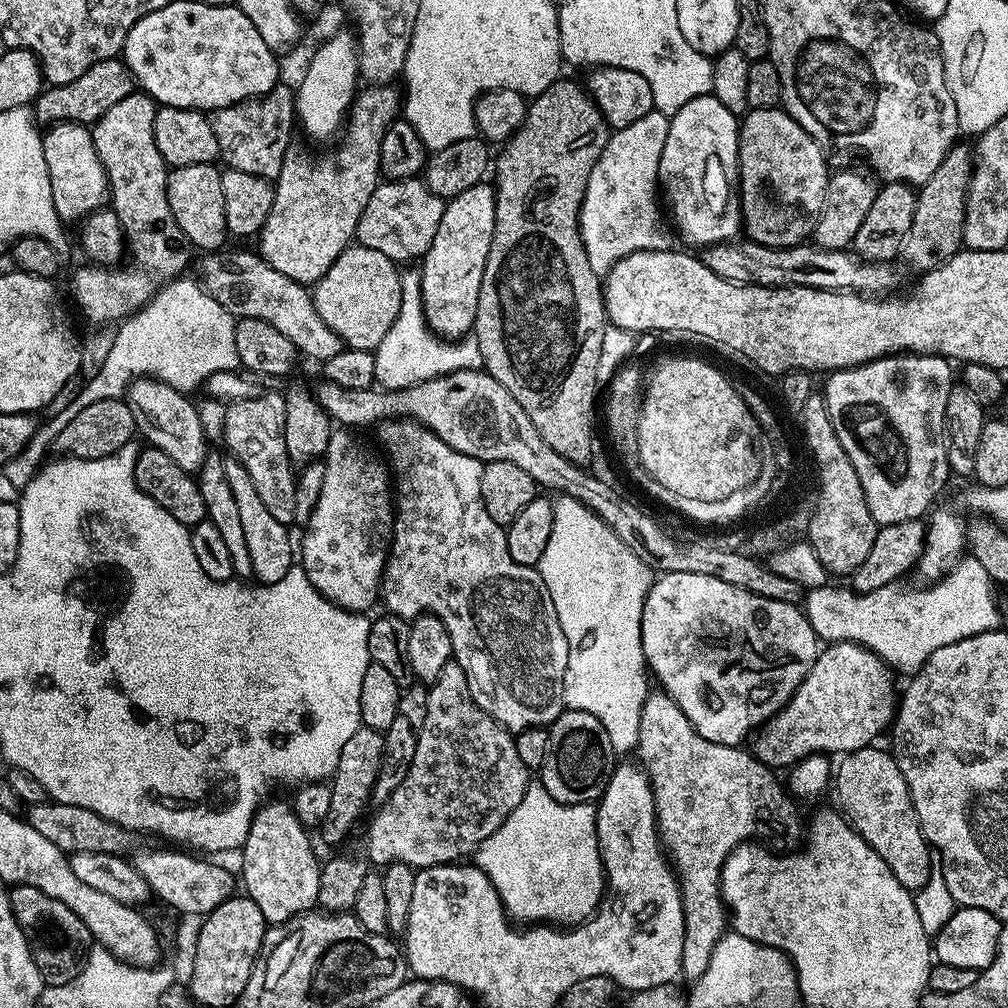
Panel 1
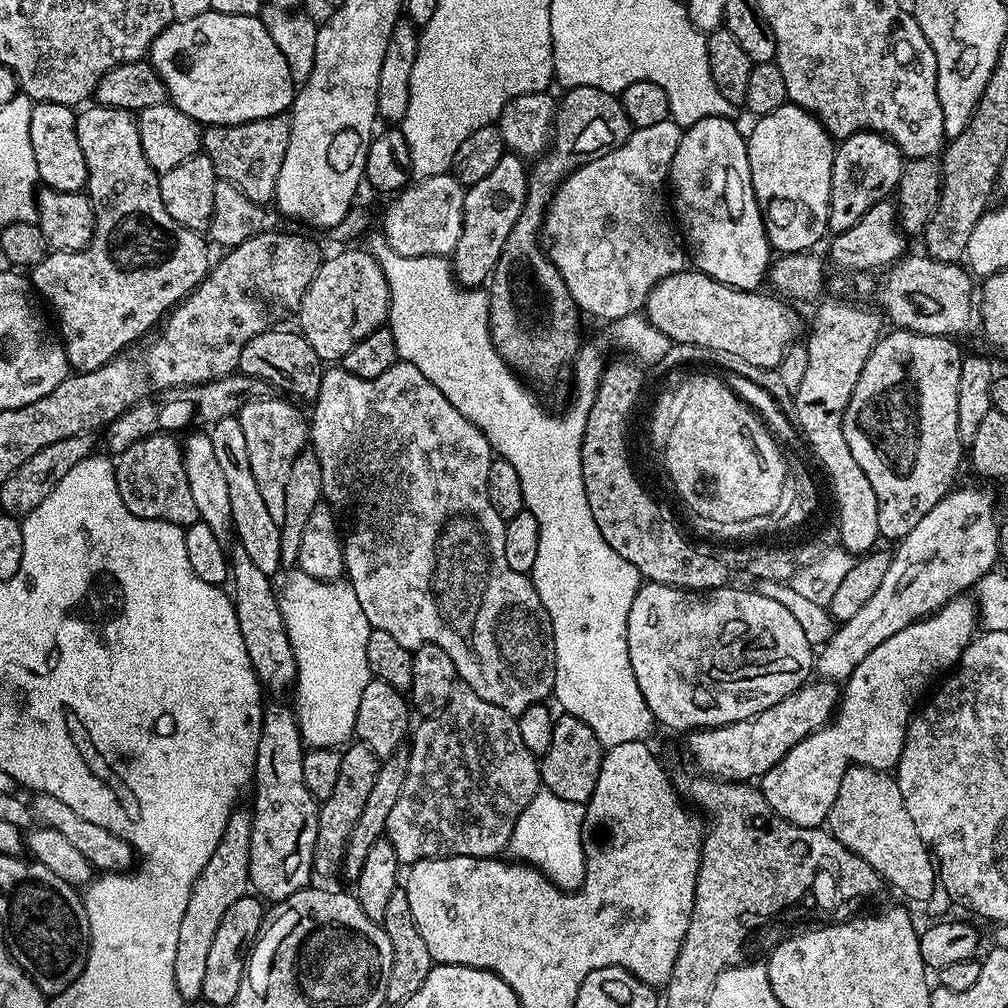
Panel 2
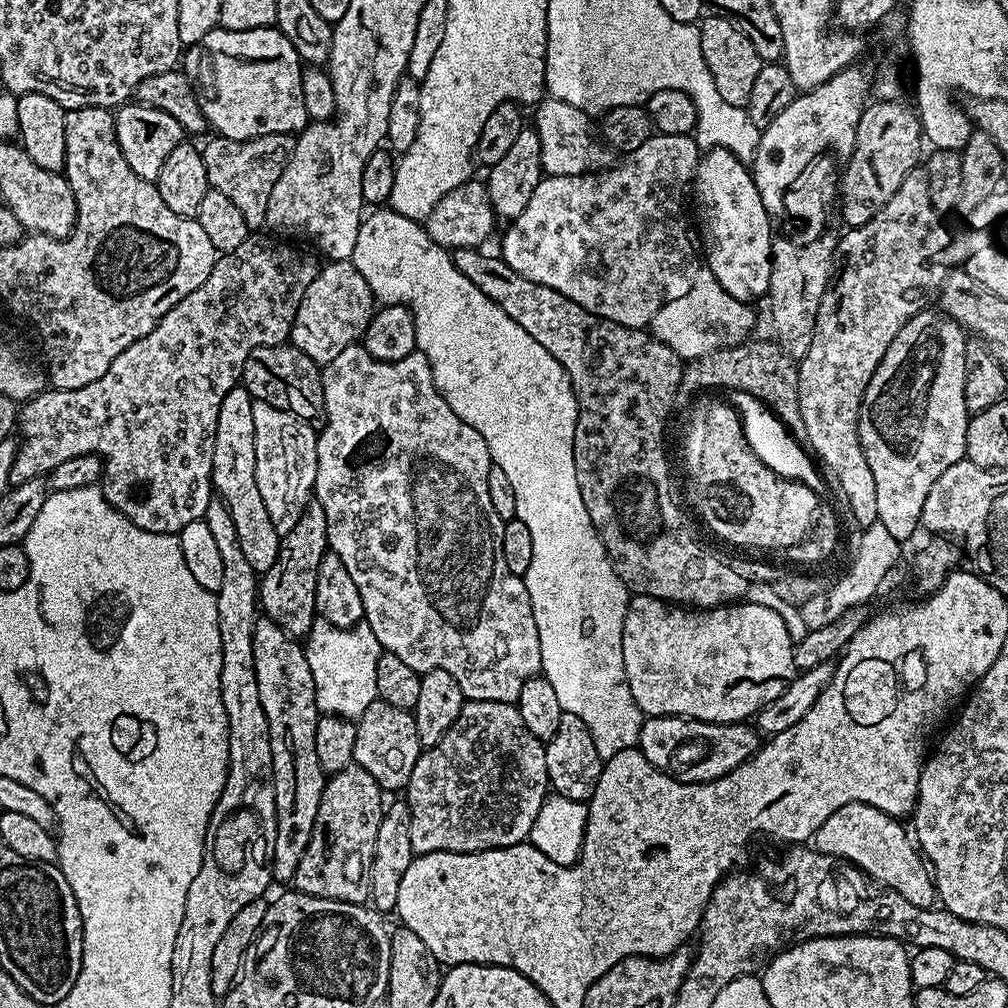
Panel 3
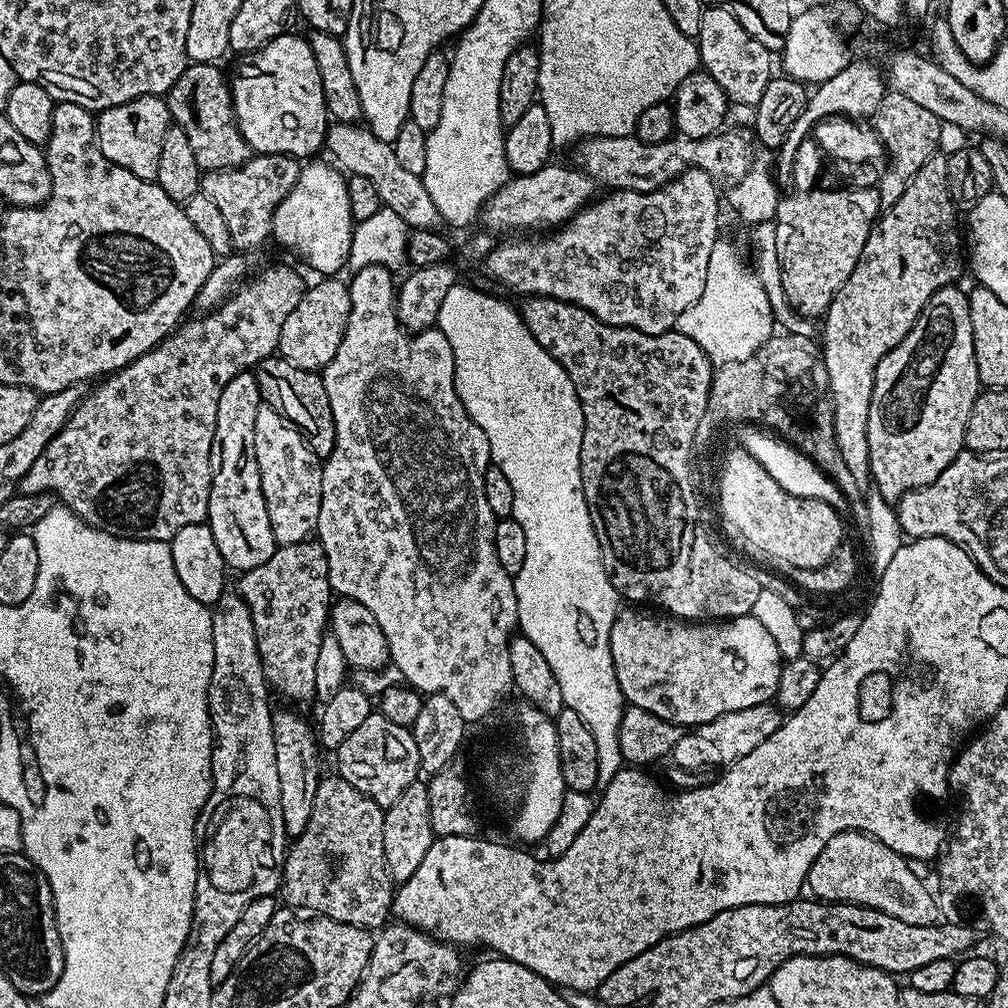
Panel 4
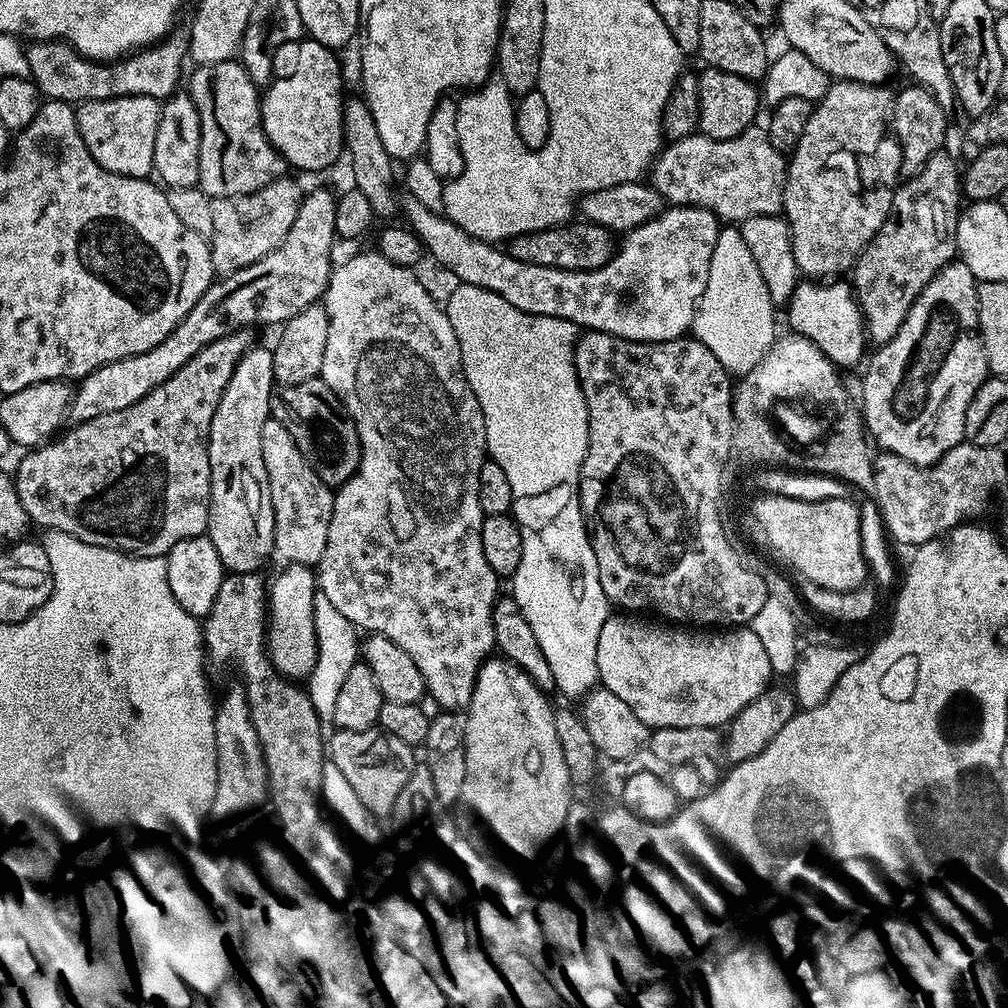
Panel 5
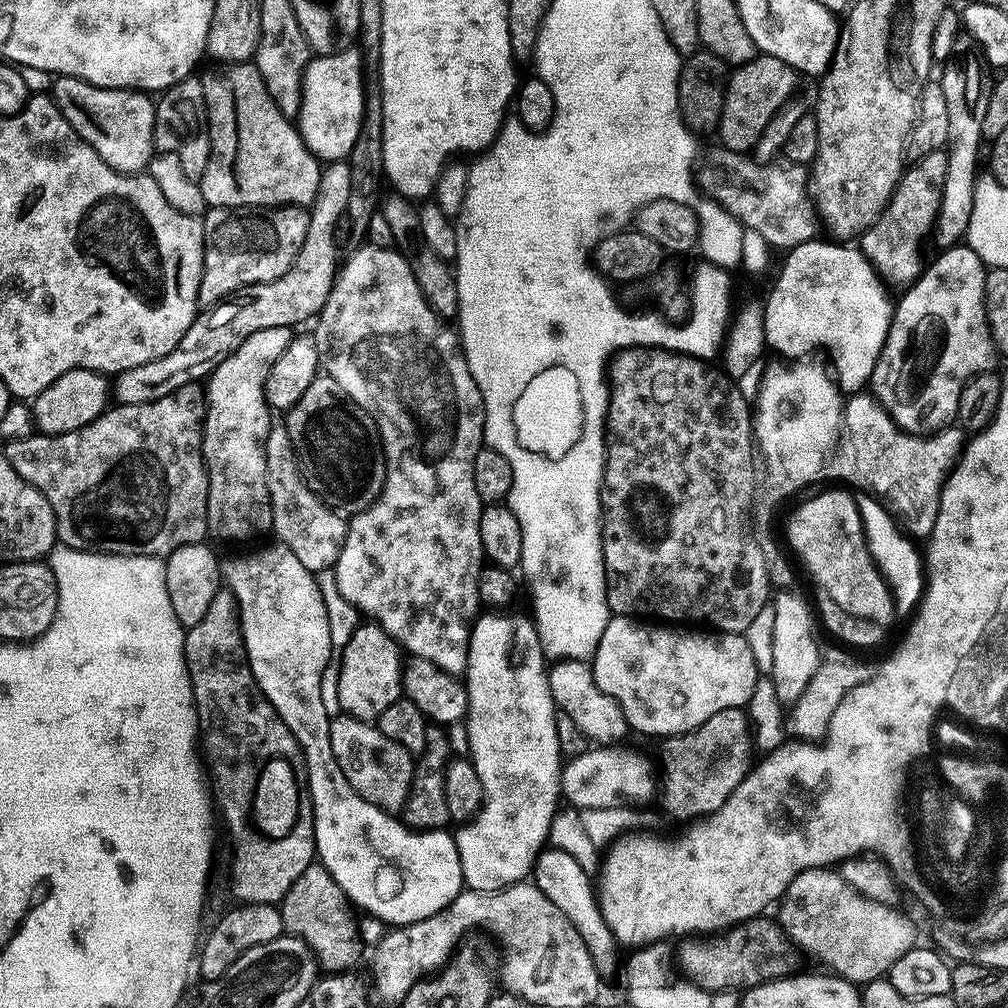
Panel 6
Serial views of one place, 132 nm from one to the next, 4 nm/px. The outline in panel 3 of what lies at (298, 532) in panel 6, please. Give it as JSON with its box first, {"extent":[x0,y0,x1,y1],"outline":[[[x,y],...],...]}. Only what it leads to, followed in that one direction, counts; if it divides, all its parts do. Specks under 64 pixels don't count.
{"extent":[254,400,318,538],"outline":[[[261,400],[254,403],[254,474],[258,478],[258,491],[262,494],[262,503],[266,506],[266,514],[270,514],[270,522],[274,522],[274,530],[278,530],[281,538],[286,534],[290,534],[290,530],[294,528],[298,518],[302,516],[308,505],[308,501],[313,499],[314,489],[316,487],[316,471],[318,470],[318,454],[316,453],[316,438],[318,432],[315,427],[307,420],[299,420],[294,414],[290,414],[286,410],[278,410],[274,406],[270,406]]]}

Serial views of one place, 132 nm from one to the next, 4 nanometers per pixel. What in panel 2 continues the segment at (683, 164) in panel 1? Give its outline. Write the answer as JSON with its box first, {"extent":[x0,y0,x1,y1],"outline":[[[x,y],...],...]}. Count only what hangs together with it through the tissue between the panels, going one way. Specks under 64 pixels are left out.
{"extent":[668,116,770,292],"outline":[[[707,116],[681,131],[678,151],[668,171],[670,204],[691,263],[692,260],[696,263],[693,264],[695,271],[705,272],[710,278],[731,288],[754,292],[761,287],[760,283],[765,283],[768,275],[770,245],[750,178],[748,141],[745,133],[736,129],[734,121],[727,116]]]}

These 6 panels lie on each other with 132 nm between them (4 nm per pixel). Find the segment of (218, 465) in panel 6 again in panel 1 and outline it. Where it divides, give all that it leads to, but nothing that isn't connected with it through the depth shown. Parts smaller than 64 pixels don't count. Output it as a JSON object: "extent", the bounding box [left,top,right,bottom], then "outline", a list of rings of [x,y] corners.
{"extent":[225,459,294,584],"outline":[[[225,459],[226,482],[230,482],[230,491],[234,494],[238,514],[242,517],[242,531],[246,537],[246,547],[250,550],[250,566],[252,576],[260,584],[273,584],[278,578],[286,578],[286,574],[294,567],[294,540],[288,537],[289,525],[278,522],[270,510],[266,510],[266,502],[258,495],[254,481],[250,474],[246,474],[246,468],[237,460]]]}

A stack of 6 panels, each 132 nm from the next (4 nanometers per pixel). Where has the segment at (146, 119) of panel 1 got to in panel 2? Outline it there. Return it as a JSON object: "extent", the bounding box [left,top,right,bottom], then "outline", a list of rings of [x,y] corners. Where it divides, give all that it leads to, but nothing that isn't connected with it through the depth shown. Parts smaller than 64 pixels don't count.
{"extent":[30,107,210,372],"outline":[[[91,107],[76,112],[76,133],[78,146],[82,146],[82,154],[86,157],[86,195],[92,200],[96,219],[92,240],[77,252],[49,251],[45,260],[30,269],[32,287],[43,299],[44,296],[48,299],[47,307],[50,312],[52,307],[51,315],[64,345],[68,367],[76,372],[98,370],[132,346],[127,344],[134,343],[143,332],[151,333],[193,288],[204,281],[210,267],[205,237],[174,222],[166,206],[162,206],[160,177],[150,162],[146,162],[146,154],[142,154],[137,117],[121,108]]]}

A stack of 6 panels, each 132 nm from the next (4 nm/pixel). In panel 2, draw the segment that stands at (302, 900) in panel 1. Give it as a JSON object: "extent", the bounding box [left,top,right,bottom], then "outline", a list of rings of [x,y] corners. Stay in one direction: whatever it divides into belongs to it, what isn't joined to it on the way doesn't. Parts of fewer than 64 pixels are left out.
{"extent":[248,703,320,902],"outline":[[[269,703],[264,710],[264,725],[260,731],[260,741],[256,751],[256,770],[254,788],[256,797],[252,800],[252,833],[250,834],[250,864],[248,866],[248,883],[251,891],[265,902],[279,902],[290,898],[290,894],[298,894],[298,890],[309,887],[313,883],[312,859],[314,858],[314,842],[318,838],[318,818],[320,810],[318,802],[306,790],[306,782],[302,782],[302,758],[306,745],[300,736],[300,727],[296,721],[295,711],[284,704]]]}

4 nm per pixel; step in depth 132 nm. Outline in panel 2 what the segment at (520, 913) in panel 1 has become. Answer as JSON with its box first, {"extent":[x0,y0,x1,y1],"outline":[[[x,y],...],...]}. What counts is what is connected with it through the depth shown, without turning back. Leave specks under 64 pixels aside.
{"extent":[507,790,580,888],"outline":[[[547,790],[536,792],[526,810],[518,814],[507,851],[513,852],[517,861],[540,869],[559,888],[579,888],[580,883],[576,880],[576,806]]]}

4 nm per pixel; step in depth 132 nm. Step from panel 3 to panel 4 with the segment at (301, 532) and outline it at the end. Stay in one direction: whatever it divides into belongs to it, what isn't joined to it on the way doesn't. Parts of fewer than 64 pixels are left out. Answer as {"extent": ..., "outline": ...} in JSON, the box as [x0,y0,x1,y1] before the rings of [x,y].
{"extent":[238,542,334,700],"outline":[[[318,542],[286,544],[277,547],[276,553],[262,566],[243,573],[239,577],[238,591],[254,622],[257,635],[258,654],[261,655],[262,670],[269,689],[288,700],[316,700],[315,670],[317,669],[318,650],[329,627],[328,613],[332,607],[334,593],[328,581],[328,563],[324,548]]]}

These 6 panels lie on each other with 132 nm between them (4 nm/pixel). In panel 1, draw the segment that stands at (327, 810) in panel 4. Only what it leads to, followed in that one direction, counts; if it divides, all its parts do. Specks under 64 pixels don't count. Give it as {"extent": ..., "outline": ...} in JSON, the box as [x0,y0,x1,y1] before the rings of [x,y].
{"extent":[318,727,384,844],"outline":[[[360,727],[354,735],[342,746],[342,755],[338,758],[336,772],[330,777],[332,789],[330,790],[330,810],[326,818],[319,826],[318,835],[328,844],[340,844],[348,836],[348,831],[356,824],[356,819],[364,812],[364,807],[369,807],[372,799],[372,787],[378,778],[378,770],[382,762],[382,750],[384,749],[384,737],[373,728]]]}

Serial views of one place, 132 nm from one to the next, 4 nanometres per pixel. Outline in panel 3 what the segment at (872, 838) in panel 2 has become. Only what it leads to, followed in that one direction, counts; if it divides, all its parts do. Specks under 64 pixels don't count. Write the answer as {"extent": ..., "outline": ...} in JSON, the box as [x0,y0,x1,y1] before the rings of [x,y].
{"extent":[814,802,938,907],"outline":[[[850,802],[834,810],[834,814],[822,822],[814,837],[814,848],[835,857],[837,861],[855,864],[867,876],[902,894],[906,902],[914,902],[914,906],[933,907],[938,897],[929,865],[918,851],[909,829],[907,832],[900,824],[903,823],[897,817],[874,806]]]}

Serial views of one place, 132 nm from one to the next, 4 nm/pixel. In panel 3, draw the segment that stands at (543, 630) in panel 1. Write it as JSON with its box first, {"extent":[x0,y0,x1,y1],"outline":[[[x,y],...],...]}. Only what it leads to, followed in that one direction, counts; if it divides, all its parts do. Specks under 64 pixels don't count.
{"extent":[314,342,542,704],"outline":[[[357,342],[346,346],[346,350],[342,350],[334,362],[323,365],[322,375],[324,429],[319,429],[316,438],[318,470],[314,498],[326,513],[328,547],[342,562],[342,566],[346,566],[350,578],[354,578],[354,586],[358,586],[358,594],[362,594],[364,620],[370,626],[374,638],[378,638],[383,651],[402,658],[410,670],[423,674],[437,668],[446,670],[446,674],[454,674],[454,682],[458,682],[465,700],[515,704],[528,679],[541,675],[542,654],[538,642],[538,626],[534,626],[534,610],[530,606],[530,594],[524,585],[524,577],[515,576],[510,566],[506,566],[506,558],[502,558],[504,521],[498,510],[494,510],[494,502],[490,502],[488,475],[494,465],[482,434],[478,434],[474,426],[462,422],[462,418],[450,410],[446,398],[442,398],[434,382],[430,362],[419,350],[398,362],[378,362],[364,349],[363,343]]]}

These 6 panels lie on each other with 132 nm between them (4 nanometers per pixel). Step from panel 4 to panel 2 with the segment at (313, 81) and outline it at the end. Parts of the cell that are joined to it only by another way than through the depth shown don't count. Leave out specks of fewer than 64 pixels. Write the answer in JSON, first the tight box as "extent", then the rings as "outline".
{"extent":[150,10,298,126],"outline":[[[209,10],[198,14],[198,18],[173,19],[154,38],[150,63],[162,78],[172,105],[182,110],[182,114],[190,114],[201,126],[245,124],[258,118],[283,116],[291,109],[298,91],[298,85],[290,78],[290,66],[282,58],[282,50],[278,50],[259,16],[235,16]]]}

